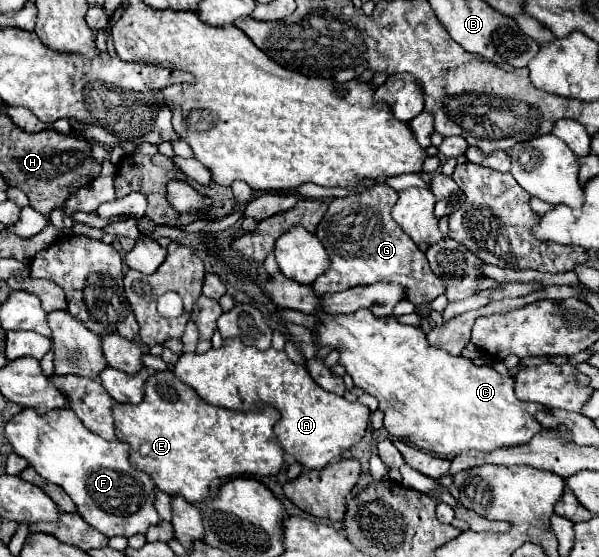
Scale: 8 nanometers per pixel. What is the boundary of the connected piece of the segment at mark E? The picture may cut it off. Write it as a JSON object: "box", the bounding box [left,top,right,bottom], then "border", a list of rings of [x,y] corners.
{"box":[114,372,284,502],"border":[[[154,372],[144,384],[144,400],[140,404],[116,404],[114,422],[118,440],[130,446],[130,462],[136,470],[146,472],[158,490],[170,496],[182,496],[188,502],[200,502],[208,496],[212,480],[230,480],[236,476],[270,476],[280,472],[284,464],[284,450],[278,444],[272,426],[280,420],[276,408],[262,412],[232,412],[216,408],[198,398],[198,394],[174,376],[174,372]]]}

